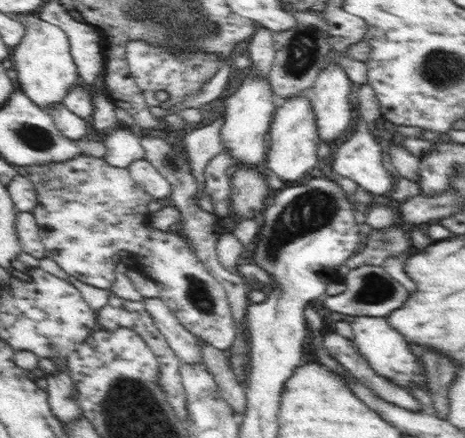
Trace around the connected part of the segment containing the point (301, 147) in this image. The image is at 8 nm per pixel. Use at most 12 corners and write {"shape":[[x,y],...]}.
{"shape":[[310,97],[274,112],[262,167],[284,182],[318,162]]}

